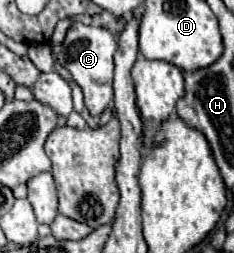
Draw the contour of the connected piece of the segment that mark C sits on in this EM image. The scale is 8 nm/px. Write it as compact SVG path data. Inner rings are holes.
M72 23L72 27L68 29L68 35L62 43L62 53L58 55L58 61L72 73L74 81L82 87L84 103L94 117L102 115L102 111L114 99L114 91L112 91L114 61L112 61L112 57L114 57L116 49L118 49L116 35L112 35L108 29L92 27L92 25L84 25L84 23Z

